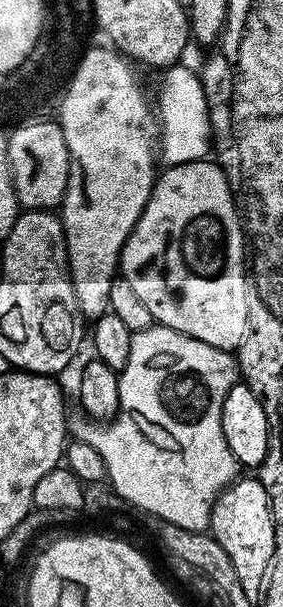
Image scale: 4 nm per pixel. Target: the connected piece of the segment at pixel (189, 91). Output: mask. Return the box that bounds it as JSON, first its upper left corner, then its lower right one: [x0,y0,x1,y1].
[155,65,211,164]

